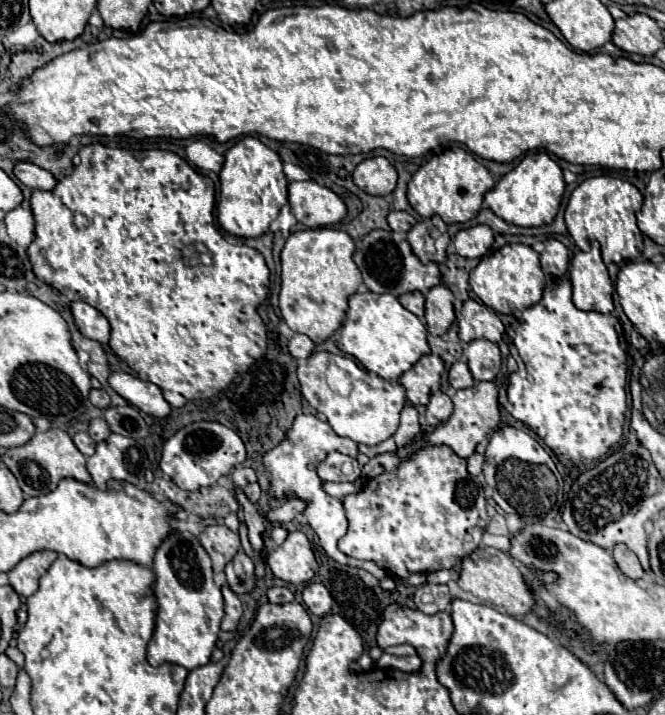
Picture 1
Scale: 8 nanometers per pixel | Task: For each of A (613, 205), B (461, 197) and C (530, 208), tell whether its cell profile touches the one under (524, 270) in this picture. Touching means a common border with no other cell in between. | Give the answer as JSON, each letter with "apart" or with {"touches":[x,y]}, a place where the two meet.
{"A":"apart","B":"apart","C":"apart"}

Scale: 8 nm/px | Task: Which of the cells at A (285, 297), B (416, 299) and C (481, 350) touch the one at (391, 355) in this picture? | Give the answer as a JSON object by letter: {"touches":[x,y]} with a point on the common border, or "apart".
{"A":{"touches":[346,309]},"B":{"touches":[408,309]},"C":"apart"}

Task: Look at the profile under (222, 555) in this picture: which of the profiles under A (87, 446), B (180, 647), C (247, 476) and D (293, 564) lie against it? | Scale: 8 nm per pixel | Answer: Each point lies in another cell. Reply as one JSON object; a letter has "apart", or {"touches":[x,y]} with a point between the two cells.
{"A":"apart","B":{"touches":[207,553]},"C":"apart","D":"apart"}

